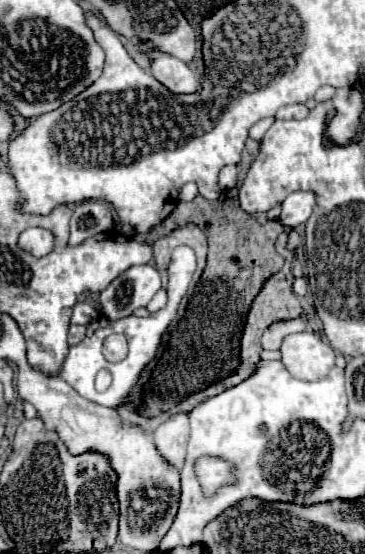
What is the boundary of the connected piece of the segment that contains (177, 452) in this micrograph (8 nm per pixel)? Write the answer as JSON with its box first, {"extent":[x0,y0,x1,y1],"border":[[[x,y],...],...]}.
{"extent":[153,412,189,468],"border":[[[185,412],[169,416],[153,434],[155,444],[161,450],[161,456],[177,468],[183,466],[187,438],[189,438],[189,414]]]}

